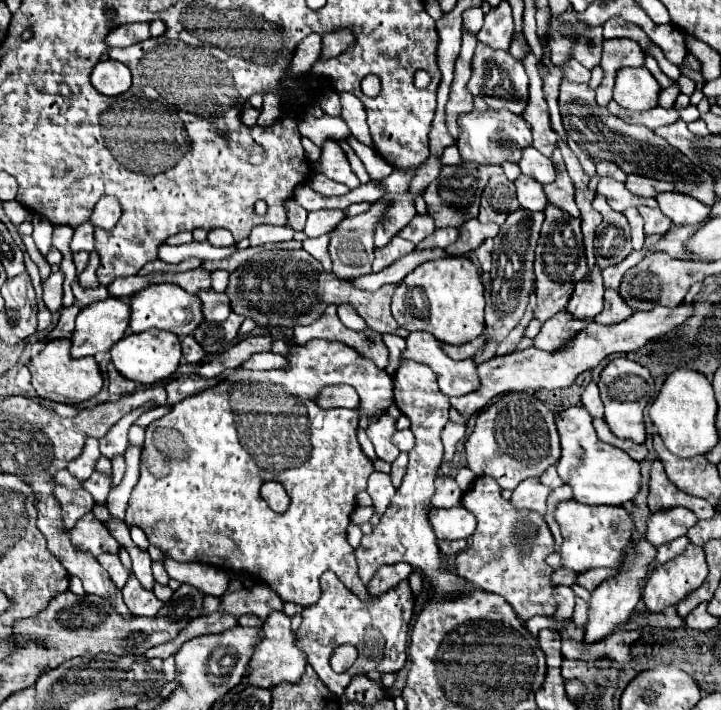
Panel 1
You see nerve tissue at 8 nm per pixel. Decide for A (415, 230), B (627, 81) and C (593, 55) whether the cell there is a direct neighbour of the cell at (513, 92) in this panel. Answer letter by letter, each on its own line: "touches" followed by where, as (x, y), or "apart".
A: apart
B: apart
C: apart

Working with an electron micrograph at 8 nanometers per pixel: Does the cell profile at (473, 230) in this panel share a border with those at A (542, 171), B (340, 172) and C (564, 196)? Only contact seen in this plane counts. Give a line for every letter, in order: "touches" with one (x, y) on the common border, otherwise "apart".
A: apart
B: apart
C: apart

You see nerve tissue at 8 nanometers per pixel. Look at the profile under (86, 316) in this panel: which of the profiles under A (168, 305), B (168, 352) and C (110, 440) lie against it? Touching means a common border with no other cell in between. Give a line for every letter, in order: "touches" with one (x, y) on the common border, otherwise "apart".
A: touches (130, 314)
B: touches (117, 341)
C: apart

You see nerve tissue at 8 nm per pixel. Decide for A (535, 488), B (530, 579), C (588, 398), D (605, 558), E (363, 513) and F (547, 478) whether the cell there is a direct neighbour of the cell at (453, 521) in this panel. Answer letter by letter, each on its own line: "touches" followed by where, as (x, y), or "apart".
A: apart
B: touches (473, 514)
C: apart
D: apart
E: apart
F: apart

